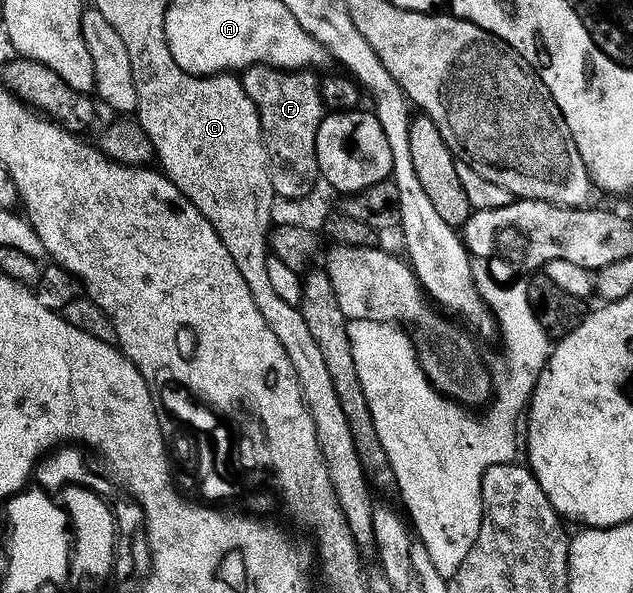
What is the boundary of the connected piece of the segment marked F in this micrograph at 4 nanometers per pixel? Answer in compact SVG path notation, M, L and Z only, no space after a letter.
M263 63L250 65L240 73L244 91L258 112L272 187L280 196L307 195L320 176L316 159L316 131L324 116L324 106L319 74L310 72L314 71L276 69Z

